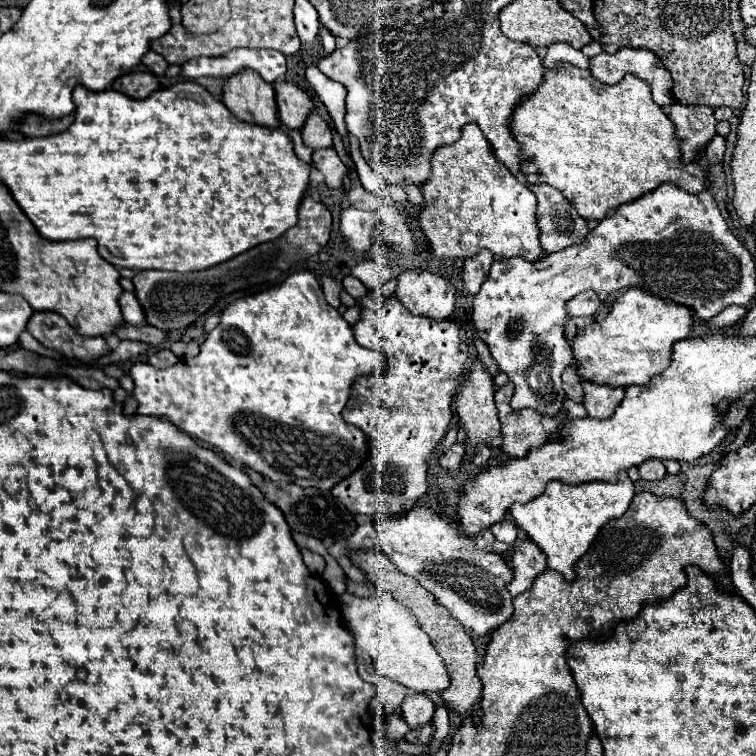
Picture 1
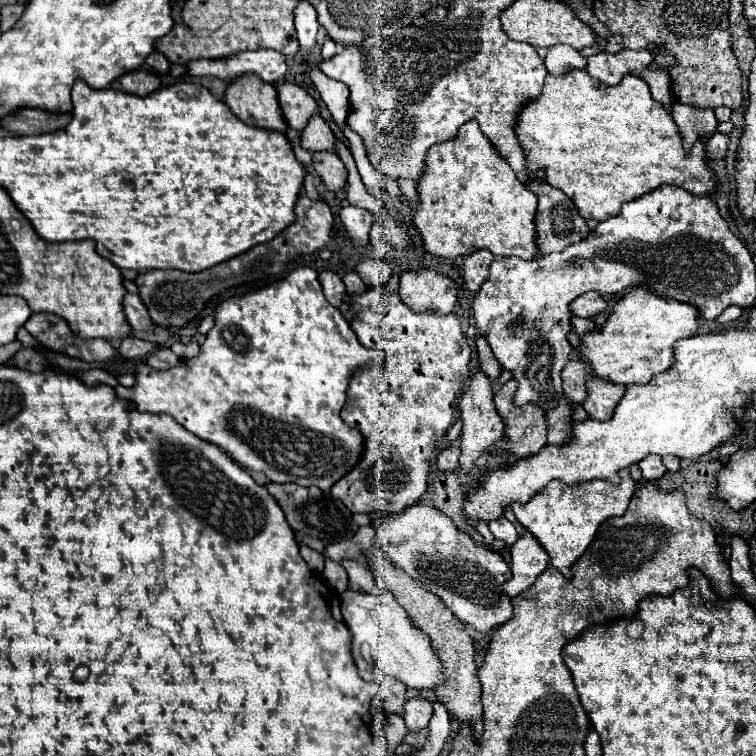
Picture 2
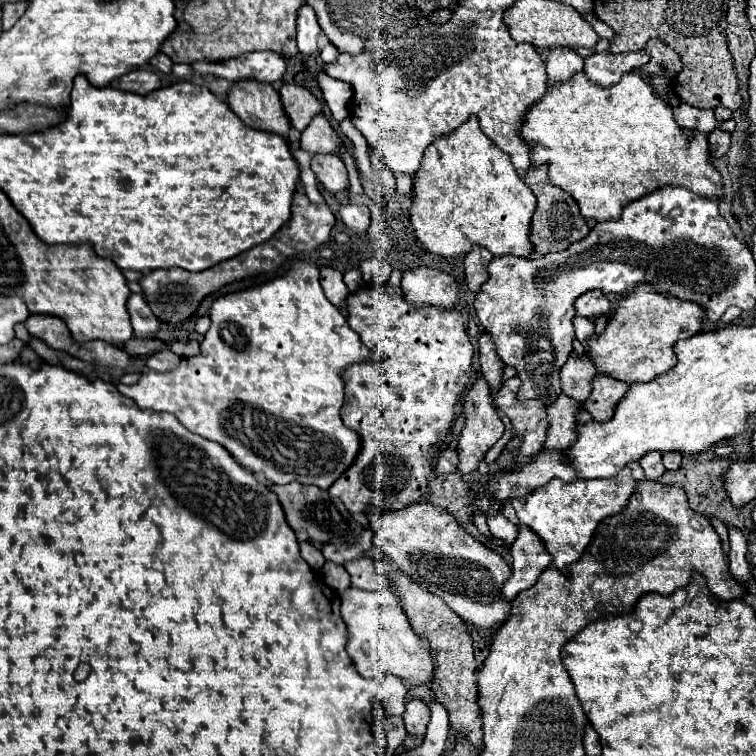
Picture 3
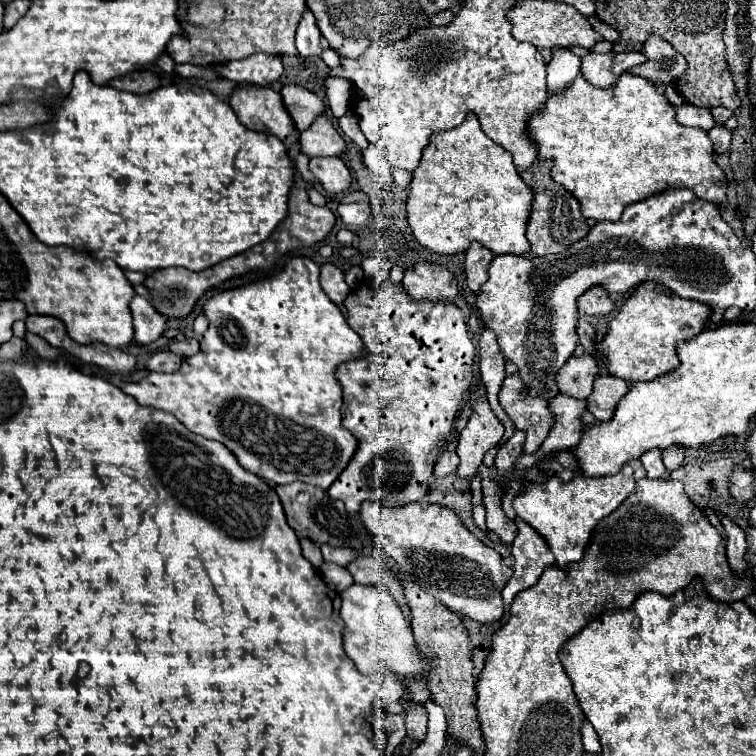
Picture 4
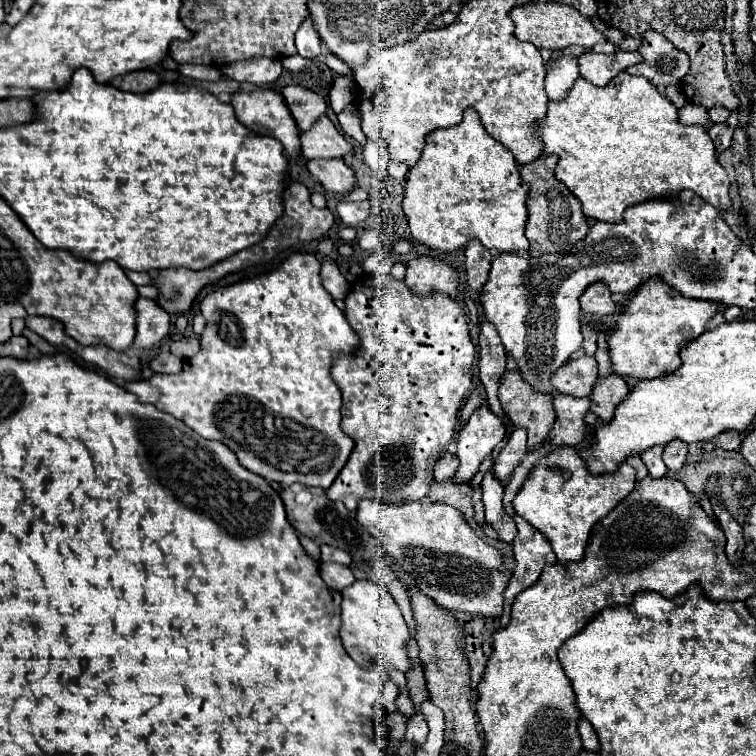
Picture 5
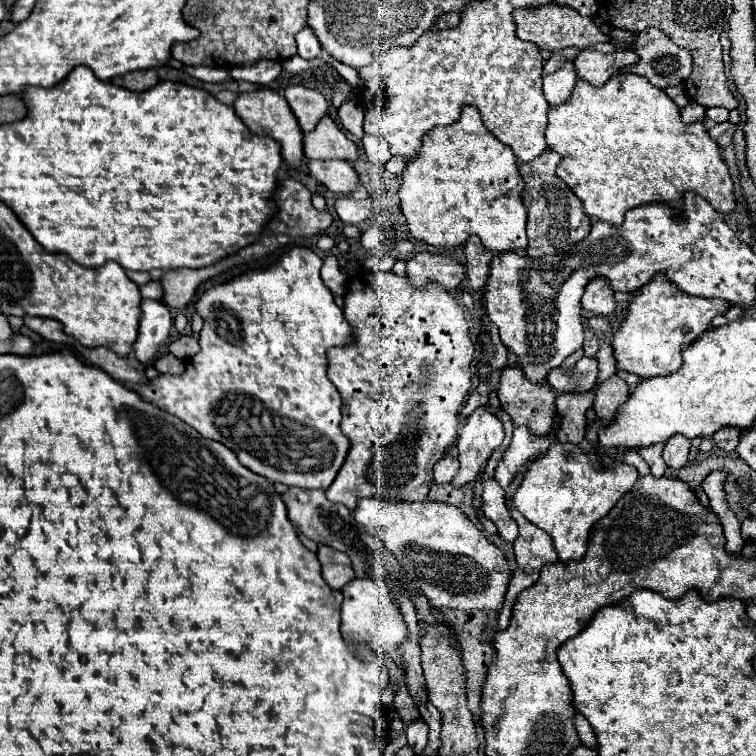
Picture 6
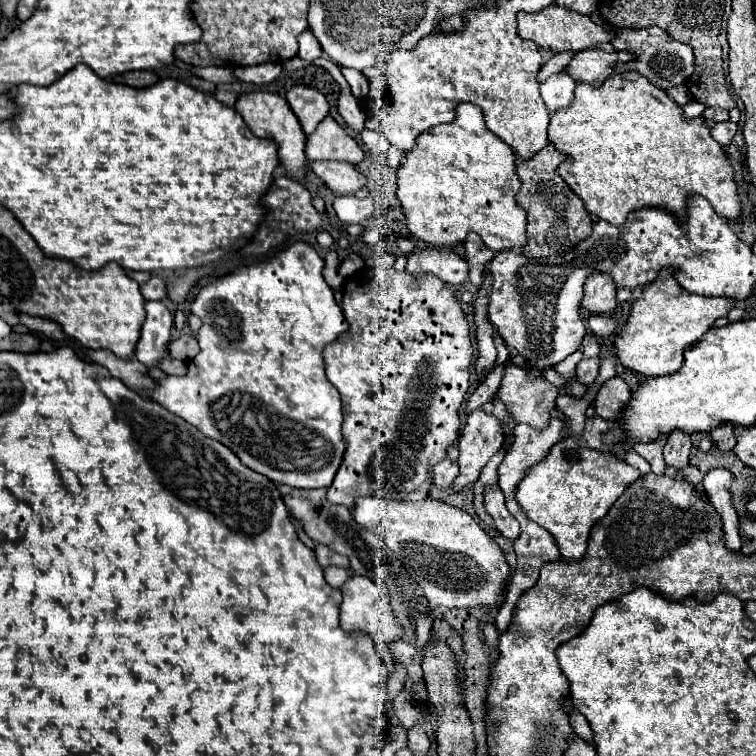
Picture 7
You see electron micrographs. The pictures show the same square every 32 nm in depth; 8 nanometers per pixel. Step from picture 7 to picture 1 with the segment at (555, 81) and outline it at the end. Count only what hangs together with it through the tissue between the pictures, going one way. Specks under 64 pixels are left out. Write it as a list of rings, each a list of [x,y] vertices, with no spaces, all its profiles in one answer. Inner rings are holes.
[[[562,42],[550,44],[550,46],[548,46],[548,54],[546,54],[546,58],[544,58],[544,66],[554,68],[556,64],[562,64],[562,62],[574,64],[574,66],[584,68],[584,70],[590,68],[590,58],[586,58],[580,50],[568,46],[568,44],[562,44]]]

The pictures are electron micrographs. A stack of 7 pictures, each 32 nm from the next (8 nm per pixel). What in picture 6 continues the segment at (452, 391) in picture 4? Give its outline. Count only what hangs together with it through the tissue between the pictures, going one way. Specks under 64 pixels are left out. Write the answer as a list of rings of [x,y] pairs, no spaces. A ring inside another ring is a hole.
[[[362,270],[348,280],[344,316],[356,340],[344,348],[328,350],[328,376],[342,394],[340,428],[350,438],[352,448],[336,480],[326,490],[326,496],[332,502],[342,502],[348,510],[354,510],[360,498],[394,502],[424,500],[434,482],[432,466],[458,436],[458,412],[470,390],[474,344],[468,334],[464,310],[438,284],[428,284],[428,288],[418,290],[410,288],[406,276]]]

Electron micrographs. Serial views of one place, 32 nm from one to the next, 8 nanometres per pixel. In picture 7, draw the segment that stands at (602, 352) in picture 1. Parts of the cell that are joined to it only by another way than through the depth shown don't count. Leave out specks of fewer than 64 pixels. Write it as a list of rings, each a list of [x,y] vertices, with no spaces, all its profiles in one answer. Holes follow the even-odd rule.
[[[660,272],[658,278],[648,284],[640,298],[630,306],[630,316],[620,334],[616,334],[614,346],[620,364],[626,370],[638,372],[642,376],[672,374],[682,366],[682,354],[688,346],[696,344],[704,332],[708,332],[716,318],[722,318],[734,308],[732,300],[708,300],[704,296],[692,296],[684,292],[668,272]]]

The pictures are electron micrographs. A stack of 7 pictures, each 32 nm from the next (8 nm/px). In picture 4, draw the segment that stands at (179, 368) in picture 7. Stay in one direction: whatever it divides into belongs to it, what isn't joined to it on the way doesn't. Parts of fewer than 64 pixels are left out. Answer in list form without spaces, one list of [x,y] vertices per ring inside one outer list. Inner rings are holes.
[[[170,350],[164,352],[156,352],[150,356],[148,360],[148,370],[156,370],[156,372],[176,372],[180,368],[180,358],[176,354],[172,354]]]

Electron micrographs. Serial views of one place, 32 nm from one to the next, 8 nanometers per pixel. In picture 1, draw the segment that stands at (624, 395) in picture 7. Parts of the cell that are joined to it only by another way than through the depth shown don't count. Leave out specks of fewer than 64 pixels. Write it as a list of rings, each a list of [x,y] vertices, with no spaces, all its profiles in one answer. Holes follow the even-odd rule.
[[[584,382],[584,408],[590,418],[610,418],[618,404],[624,398],[622,388],[610,388],[610,386],[600,386],[592,382]]]

